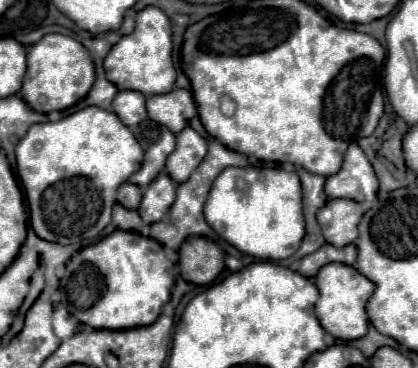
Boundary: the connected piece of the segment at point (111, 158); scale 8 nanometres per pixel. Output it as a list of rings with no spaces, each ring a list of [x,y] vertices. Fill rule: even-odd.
[[[85,107],[73,115],[63,117],[57,123],[37,123],[31,125],[27,135],[17,143],[17,173],[21,177],[29,213],[31,227],[45,241],[55,241],[61,245],[89,243],[93,241],[111,221],[111,207],[115,203],[115,193],[121,183],[129,179],[137,167],[141,167],[143,151],[133,133],[117,119],[113,111],[101,107]]]

